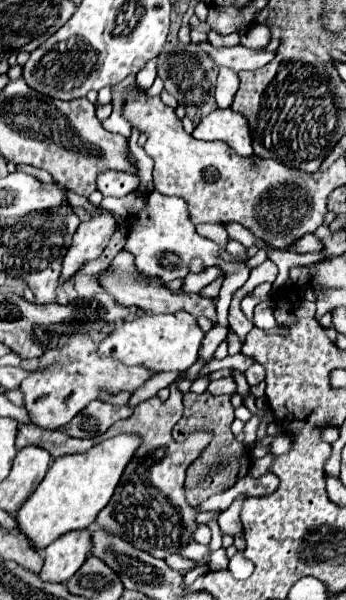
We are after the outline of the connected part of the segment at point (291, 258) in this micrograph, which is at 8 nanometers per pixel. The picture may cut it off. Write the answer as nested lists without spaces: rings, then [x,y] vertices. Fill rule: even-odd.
[[[274,250],[274,252],[268,252],[268,258],[278,266],[280,274],[288,274],[288,270],[292,266],[308,266],[312,262],[324,260],[326,256],[320,252],[316,252],[316,254],[294,254],[294,252],[286,252],[286,250]]]

